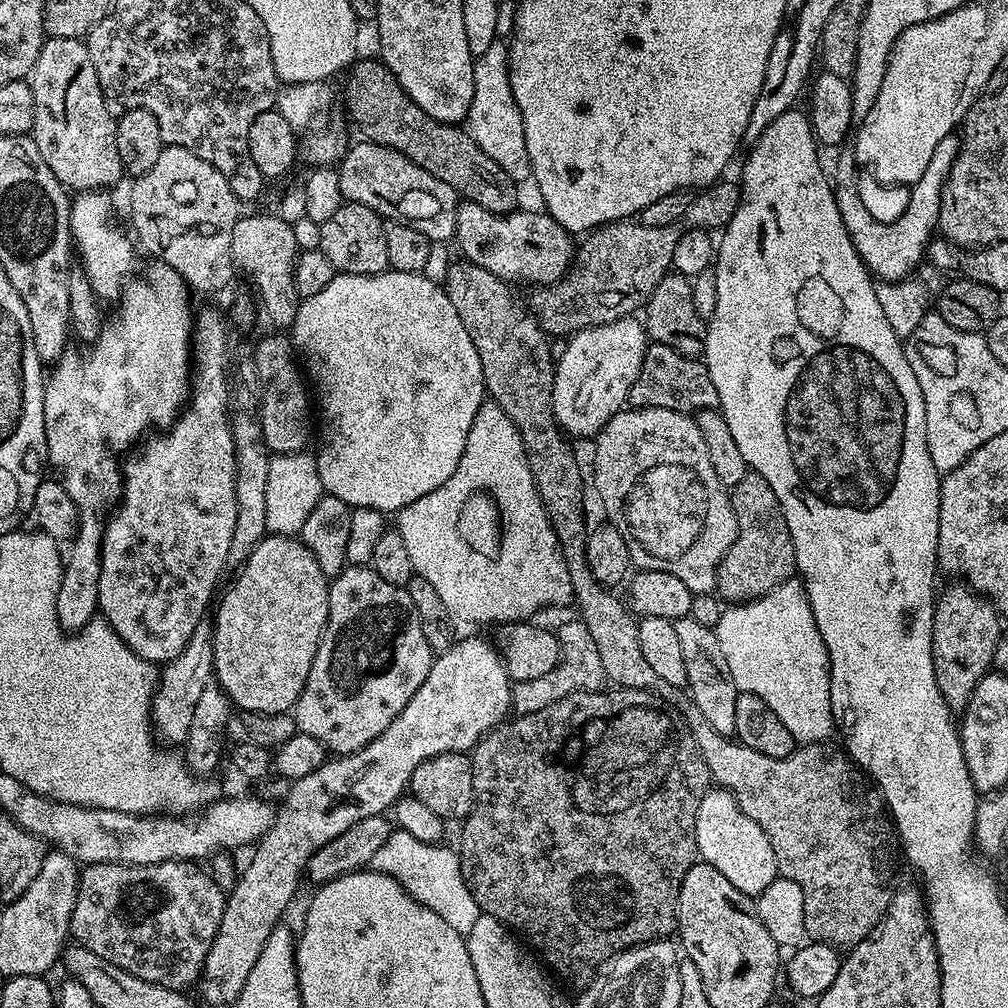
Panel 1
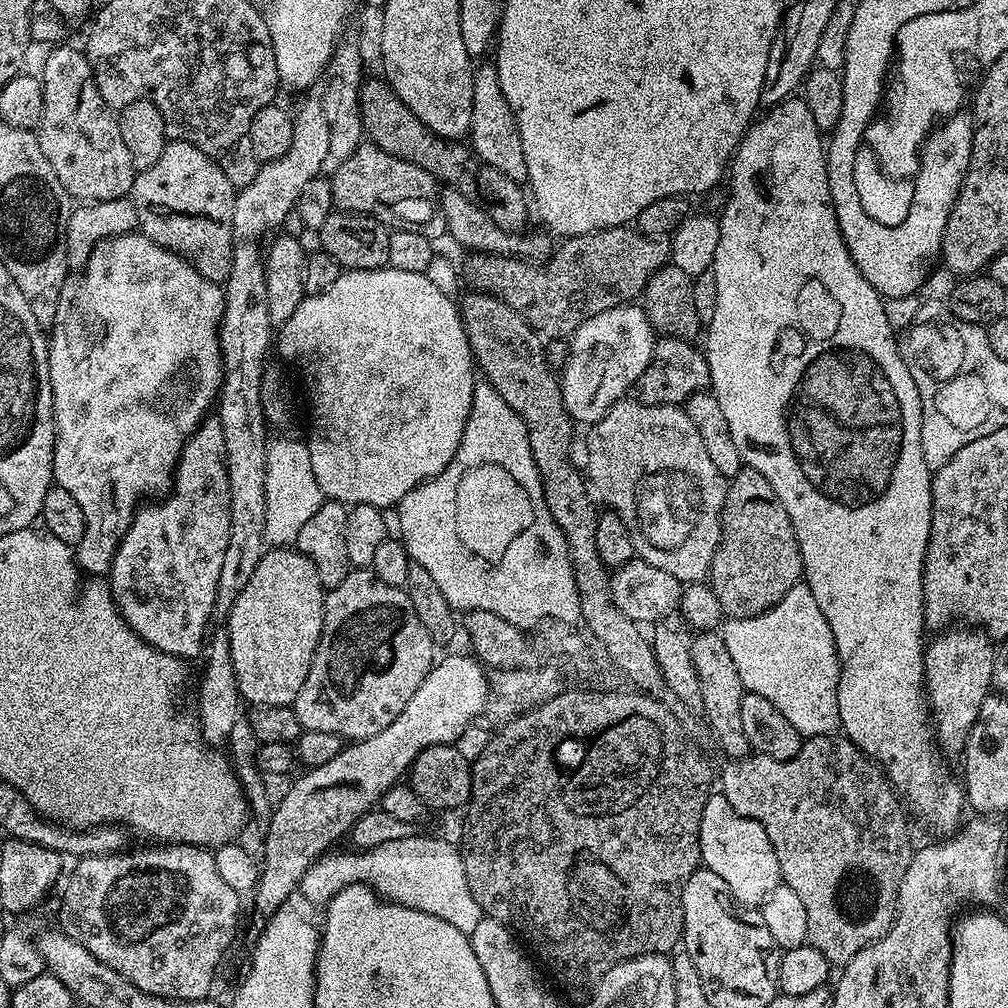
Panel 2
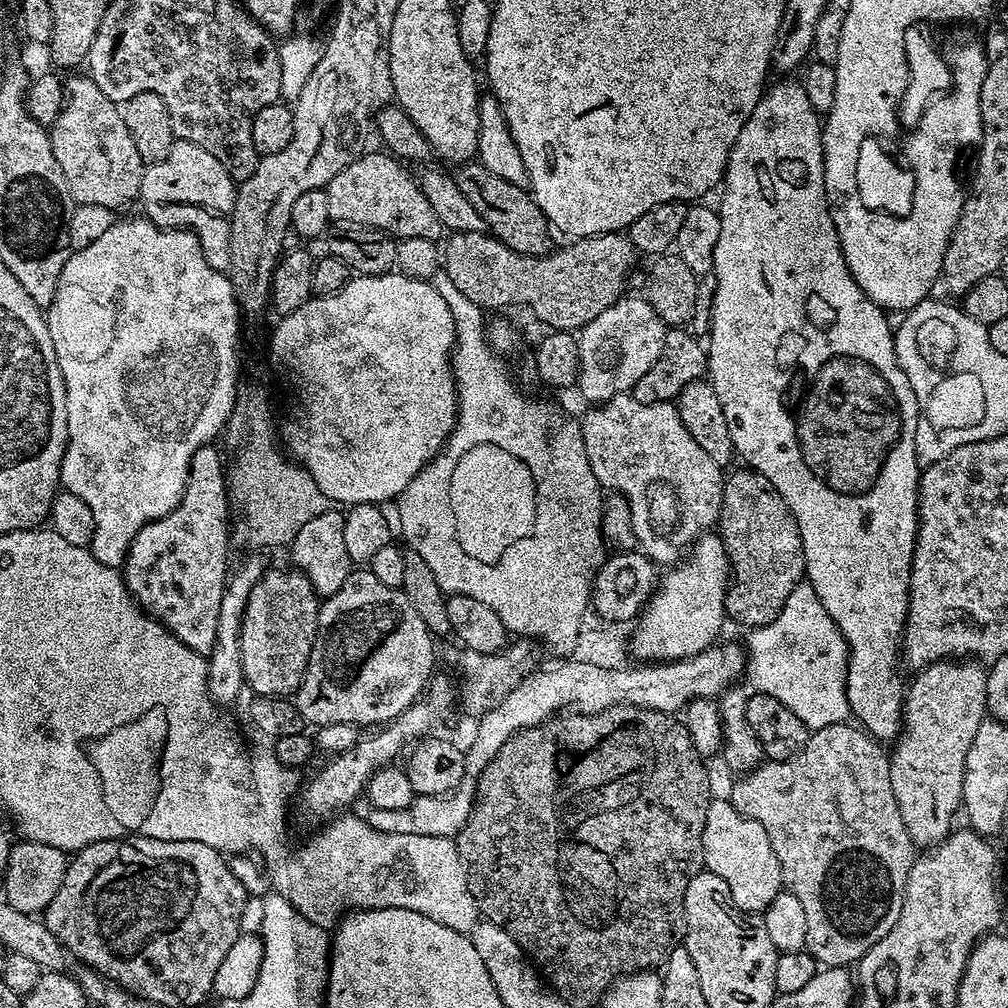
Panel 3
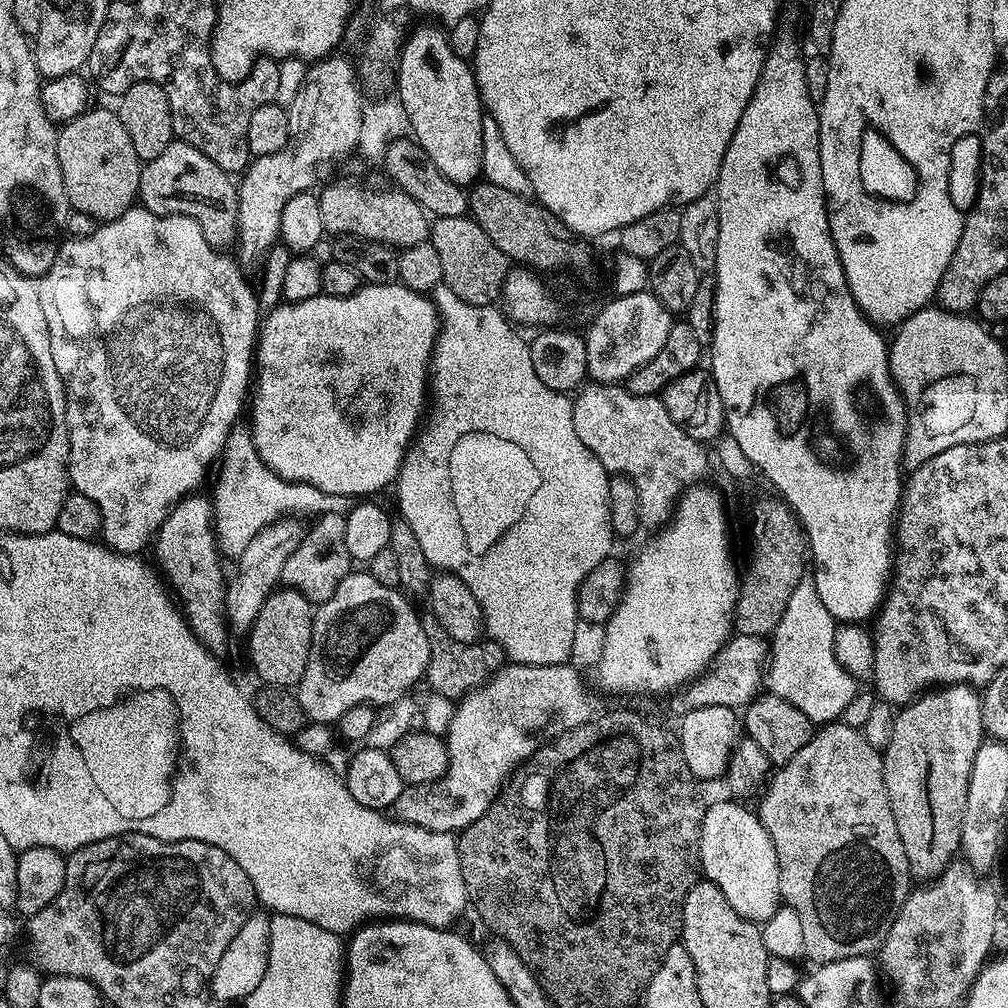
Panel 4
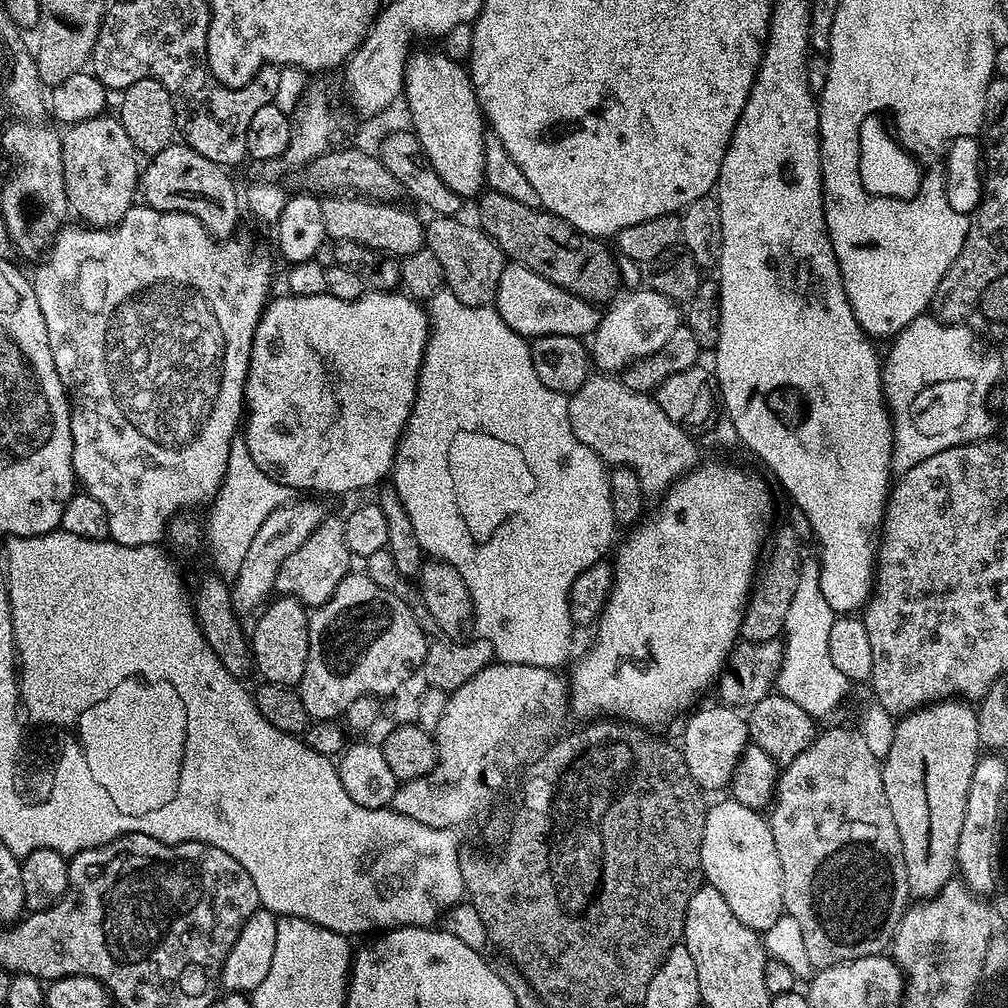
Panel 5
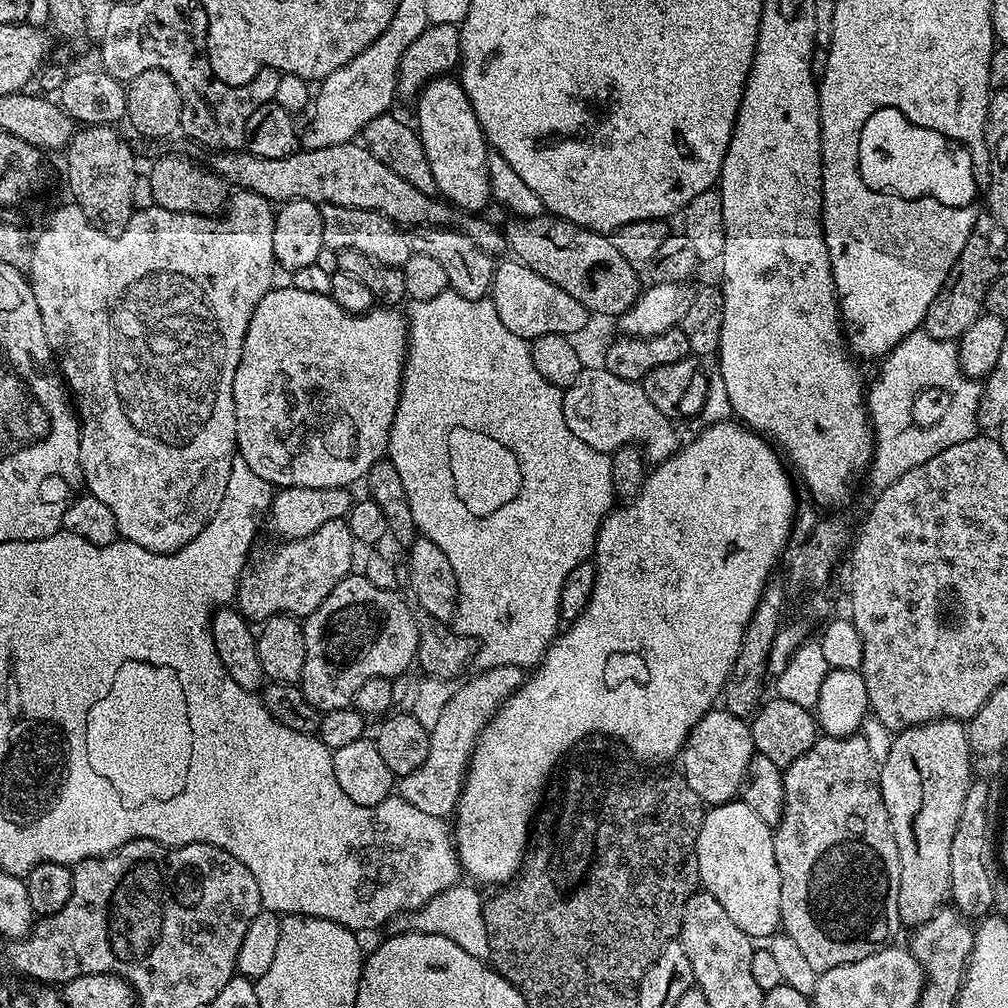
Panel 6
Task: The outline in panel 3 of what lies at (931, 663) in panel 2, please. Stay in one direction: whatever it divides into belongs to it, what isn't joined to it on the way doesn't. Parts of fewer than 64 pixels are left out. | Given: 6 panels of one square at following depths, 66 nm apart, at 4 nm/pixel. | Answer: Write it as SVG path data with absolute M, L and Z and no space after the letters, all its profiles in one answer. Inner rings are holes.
M964 658L961 660L939 660L937 664L928 664L925 668L919 669L919 671L917 671L913 676L916 677L914 677L913 680L910 680L904 694L904 707L902 709L902 727L900 729L900 735L896 737L890 748L890 786L894 786L894 802L898 802L898 810L902 814L902 822L906 822L906 830L910 834L913 845L920 850L931 850L935 848L936 845L941 844L941 842L947 838L948 833L953 831L954 823L952 824L952 819L955 818L956 812L958 816L958 813L962 808L962 801L964 798L964 795L962 794L962 786L964 785L964 763L966 762L966 754L970 750L970 742L974 742L974 734L978 734L978 726L986 718L986 709L988 707L988 703L986 702L986 682L988 681L988 674L983 663L973 662L971 659Z

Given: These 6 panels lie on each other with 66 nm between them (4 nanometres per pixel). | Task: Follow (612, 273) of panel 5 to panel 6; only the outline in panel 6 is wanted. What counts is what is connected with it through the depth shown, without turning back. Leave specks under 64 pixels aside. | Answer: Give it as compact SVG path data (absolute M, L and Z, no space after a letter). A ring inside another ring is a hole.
M551 214L525 220L512 218L509 221L508 228L503 229L503 234L507 249L510 252L512 250L511 255L530 270L534 270L534 273L546 278L547 282L552 282L554 286L560 286L571 297L582 302L582 306L589 314L610 315L619 318L624 315L624 312L630 310L639 299L642 285L640 285L639 278L636 277L637 265L626 262L626 258L622 258L620 251L614 247L611 235L595 232L593 228L584 228L581 224L575 224L566 218Z

